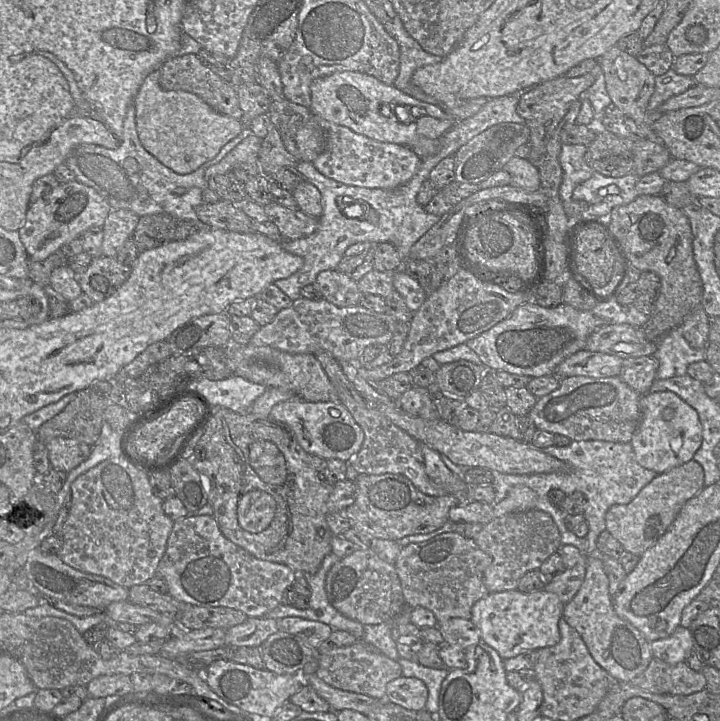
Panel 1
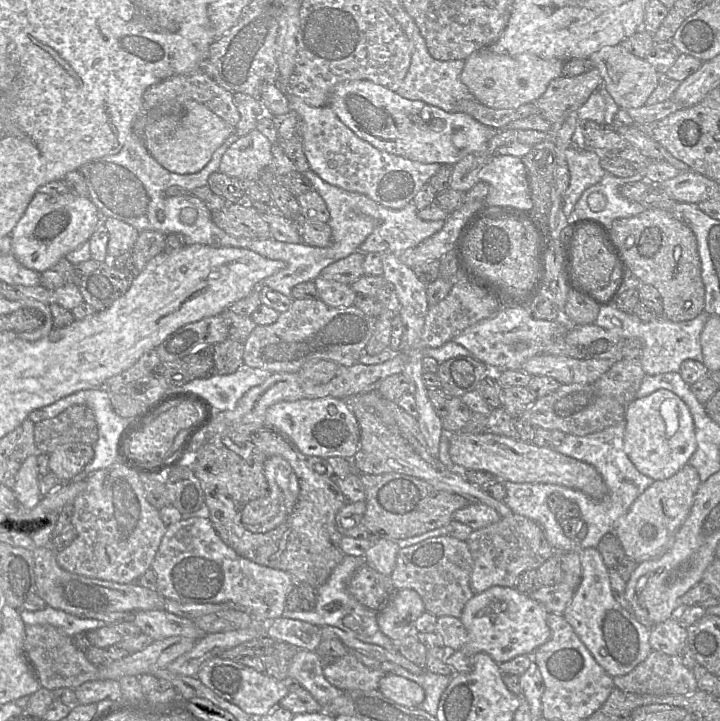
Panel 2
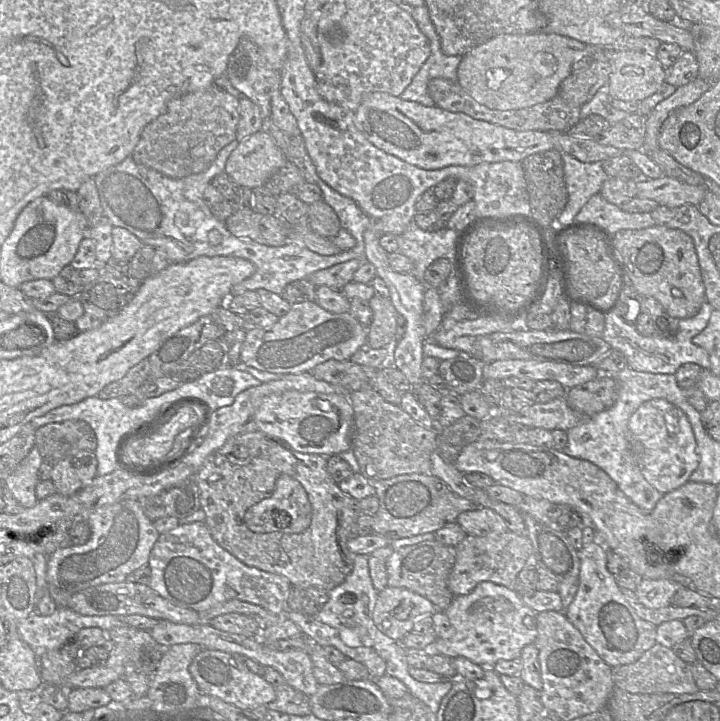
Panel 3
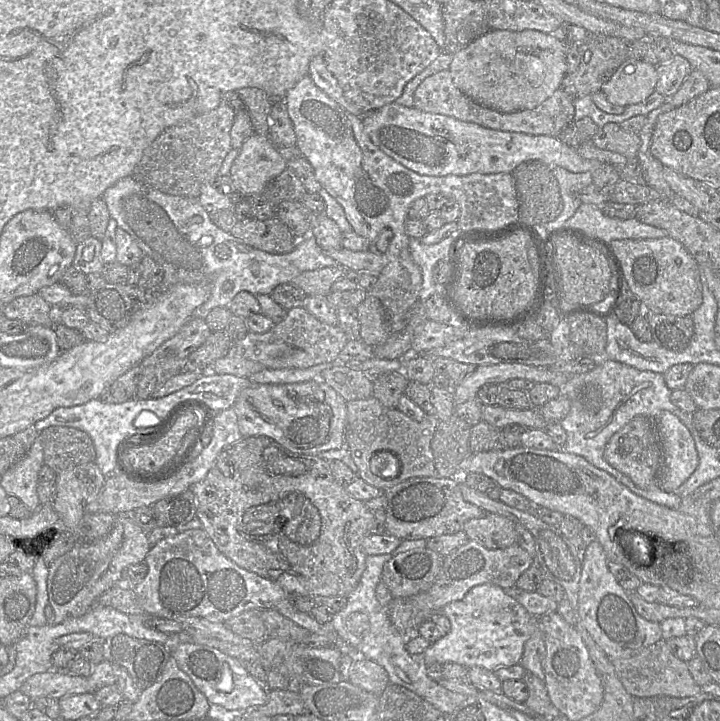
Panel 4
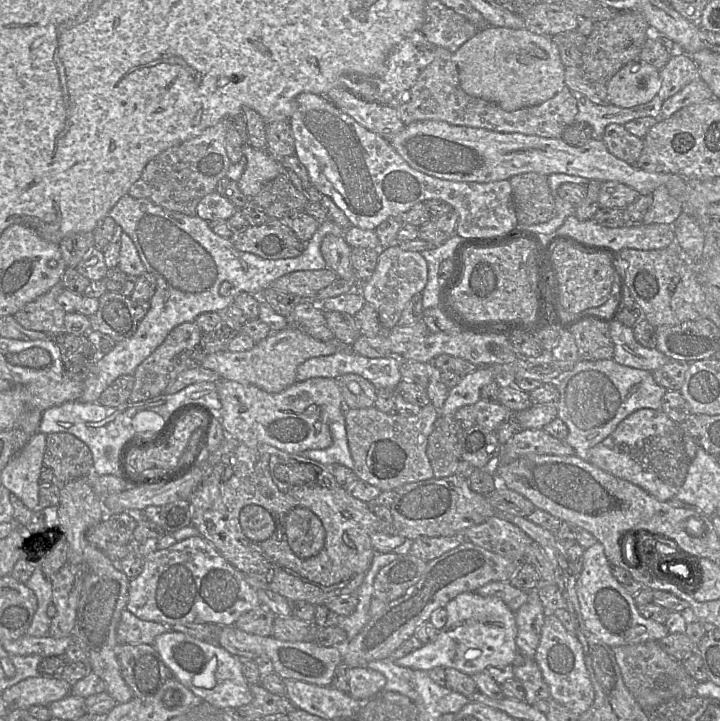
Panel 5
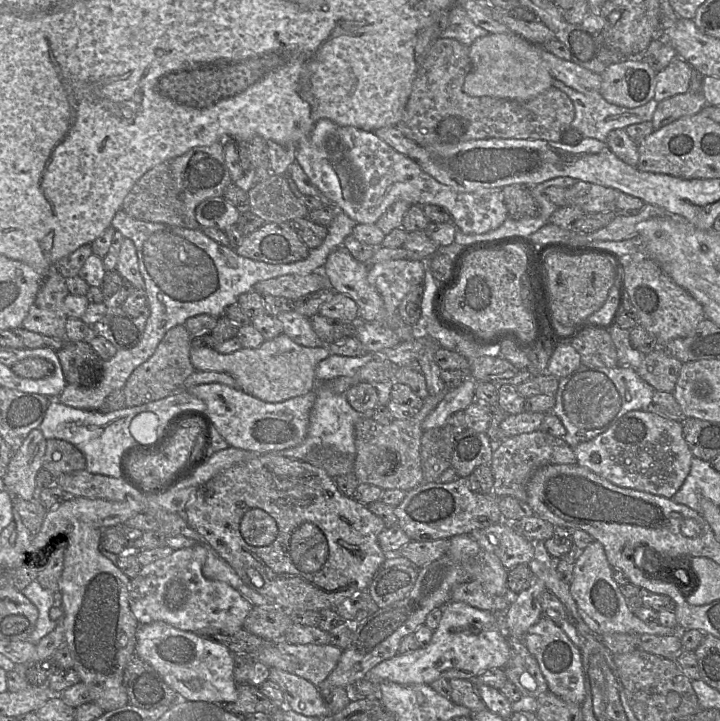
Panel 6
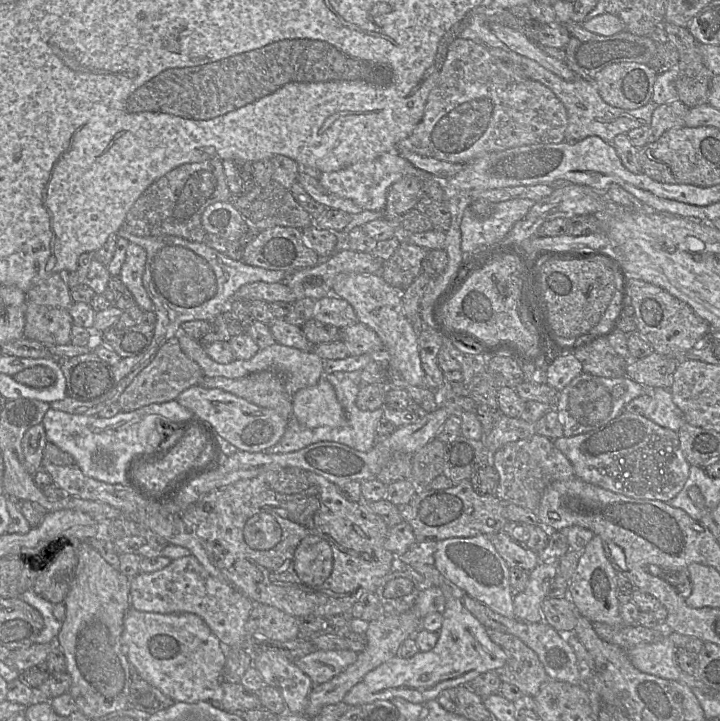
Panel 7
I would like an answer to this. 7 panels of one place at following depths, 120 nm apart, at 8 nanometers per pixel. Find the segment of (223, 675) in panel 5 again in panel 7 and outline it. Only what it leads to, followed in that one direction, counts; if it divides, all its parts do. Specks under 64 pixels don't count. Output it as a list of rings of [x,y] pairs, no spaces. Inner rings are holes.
[[[129,608],[121,644],[133,670],[174,702],[220,701],[226,648],[206,623],[193,613],[161,614]]]

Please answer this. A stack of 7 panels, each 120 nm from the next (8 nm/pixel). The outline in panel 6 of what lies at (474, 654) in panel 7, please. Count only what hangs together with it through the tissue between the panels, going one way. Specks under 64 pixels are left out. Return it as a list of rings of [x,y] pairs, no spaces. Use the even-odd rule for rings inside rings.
[[[449,601],[442,607],[442,618],[430,642],[409,653],[397,653],[366,674],[366,679],[380,684],[384,681],[403,685],[430,684],[439,678],[472,680],[489,669],[504,668],[510,658],[502,615],[481,610],[461,601]]]

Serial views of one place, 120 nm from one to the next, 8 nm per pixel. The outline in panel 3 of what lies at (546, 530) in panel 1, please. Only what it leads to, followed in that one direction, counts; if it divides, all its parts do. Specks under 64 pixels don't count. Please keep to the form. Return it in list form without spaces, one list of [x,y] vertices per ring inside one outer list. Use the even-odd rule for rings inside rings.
[[[511,530],[499,535],[466,535],[455,549],[455,563],[448,578],[448,588],[454,596],[467,595],[476,585],[484,581],[514,588],[515,580],[521,570],[537,567],[528,535],[518,535]]]

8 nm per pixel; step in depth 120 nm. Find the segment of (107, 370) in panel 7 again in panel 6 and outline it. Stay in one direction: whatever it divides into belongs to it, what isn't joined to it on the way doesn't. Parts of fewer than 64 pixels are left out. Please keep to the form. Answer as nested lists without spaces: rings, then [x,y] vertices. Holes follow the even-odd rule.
[[[66,341],[56,355],[68,384],[92,388],[102,380],[104,360],[88,341]]]

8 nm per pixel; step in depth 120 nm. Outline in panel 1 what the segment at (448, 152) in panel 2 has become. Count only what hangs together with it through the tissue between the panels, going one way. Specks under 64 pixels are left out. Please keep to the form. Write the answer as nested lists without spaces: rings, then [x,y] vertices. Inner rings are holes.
[[[343,71],[343,72],[337,72],[337,73],[331,74],[331,75],[326,76],[326,77],[315,79],[310,85],[310,91],[311,91],[311,104],[310,104],[309,109],[312,112],[312,114],[314,115],[314,117],[323,118],[323,119],[326,119],[326,120],[328,120],[330,122],[333,122],[335,124],[348,127],[349,129],[351,129],[355,133],[362,134],[362,135],[364,135],[364,136],[366,136],[368,138],[371,138],[371,139],[374,139],[374,140],[377,140],[377,141],[380,141],[380,142],[394,143],[394,144],[399,144],[399,145],[402,145],[402,146],[409,147],[421,159],[432,156],[432,155],[435,155],[439,151],[440,145],[441,145],[440,139],[430,139],[430,138],[427,138],[425,136],[422,136],[422,135],[418,134],[416,123],[410,123],[410,124],[399,123],[397,121],[397,116],[396,116],[396,114],[395,114],[395,112],[393,110],[393,107],[396,106],[396,105],[416,106],[416,107],[420,108],[419,119],[421,117],[423,117],[423,116],[429,115],[431,117],[434,117],[434,118],[437,118],[437,119],[440,119],[440,120],[447,120],[447,119],[453,118],[454,119],[454,124],[457,122],[455,120],[455,118],[453,116],[449,115],[445,111],[445,109],[443,107],[441,107],[440,105],[433,105],[433,104],[426,103],[426,102],[420,101],[418,99],[415,99],[415,98],[411,97],[410,95],[408,95],[408,94],[402,92],[401,90],[397,89],[394,85],[385,84],[385,83],[381,82],[380,80],[376,79],[375,77],[373,77],[371,75],[368,75],[368,74],[365,74],[365,73],[361,73],[361,72]]]

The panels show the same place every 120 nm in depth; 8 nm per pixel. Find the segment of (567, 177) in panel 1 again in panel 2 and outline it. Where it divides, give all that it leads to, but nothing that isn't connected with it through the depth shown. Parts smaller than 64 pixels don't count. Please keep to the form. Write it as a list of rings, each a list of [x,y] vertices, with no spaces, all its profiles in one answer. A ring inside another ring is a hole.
[[[569,147],[565,151],[565,155],[570,174],[570,184],[565,193],[564,214],[569,218],[583,192],[597,184],[607,172],[600,163],[601,153],[593,149]]]

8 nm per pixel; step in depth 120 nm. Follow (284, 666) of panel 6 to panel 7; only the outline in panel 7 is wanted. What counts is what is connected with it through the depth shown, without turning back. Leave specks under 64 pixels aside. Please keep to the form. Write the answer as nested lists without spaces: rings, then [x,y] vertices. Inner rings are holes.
[[[349,649],[321,650],[292,660],[312,681],[314,685],[327,682],[346,667],[353,664],[358,653]]]

